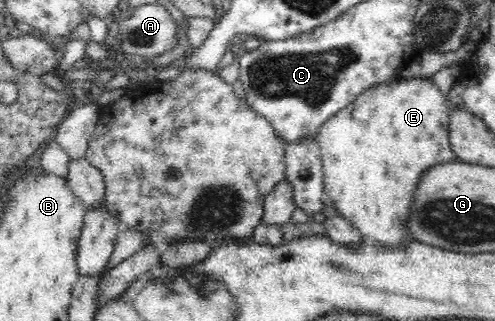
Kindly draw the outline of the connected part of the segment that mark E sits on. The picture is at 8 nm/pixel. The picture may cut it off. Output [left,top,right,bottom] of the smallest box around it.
[315,76,458,248]

